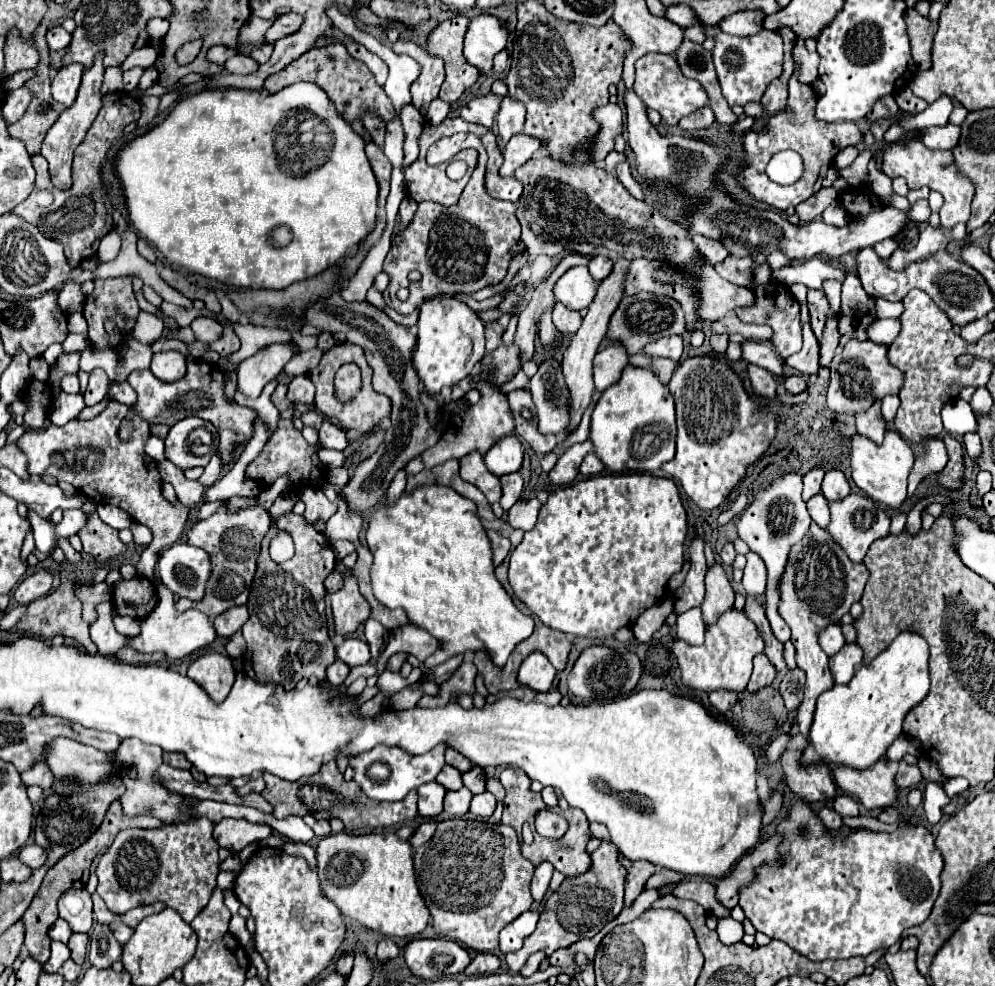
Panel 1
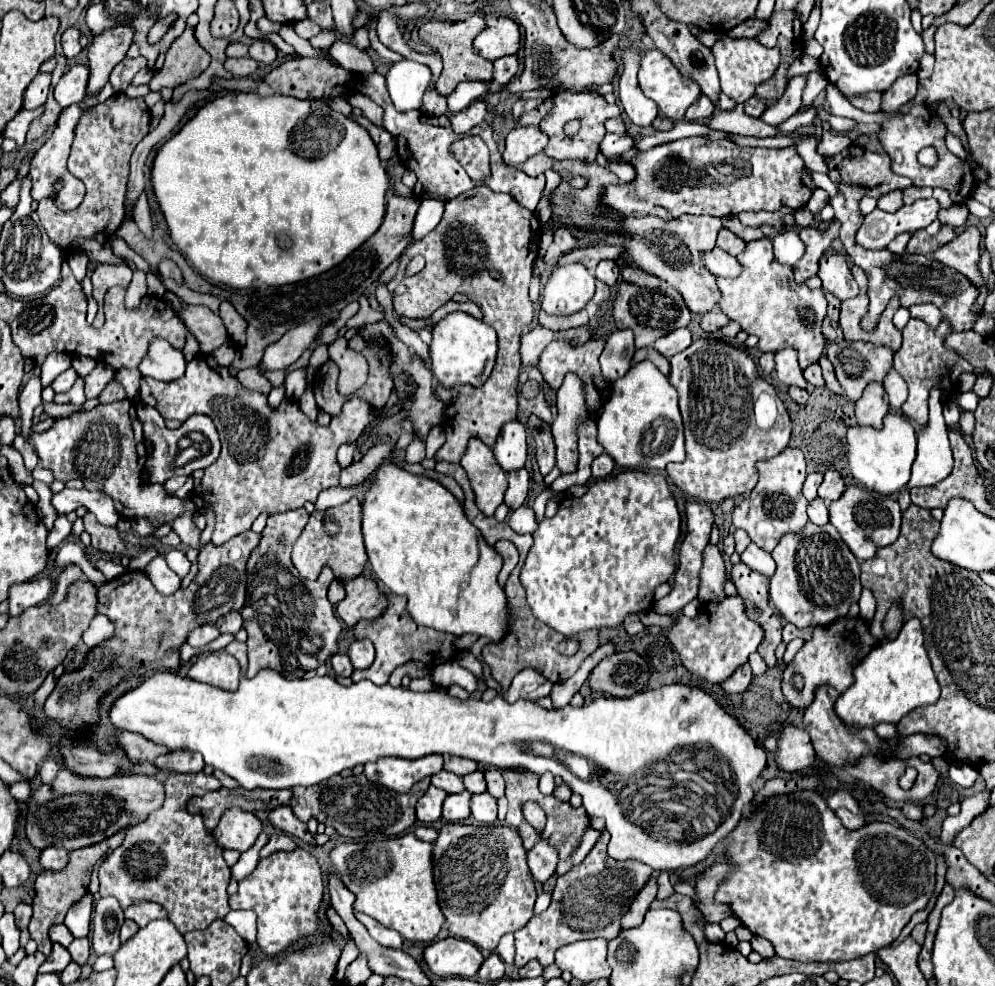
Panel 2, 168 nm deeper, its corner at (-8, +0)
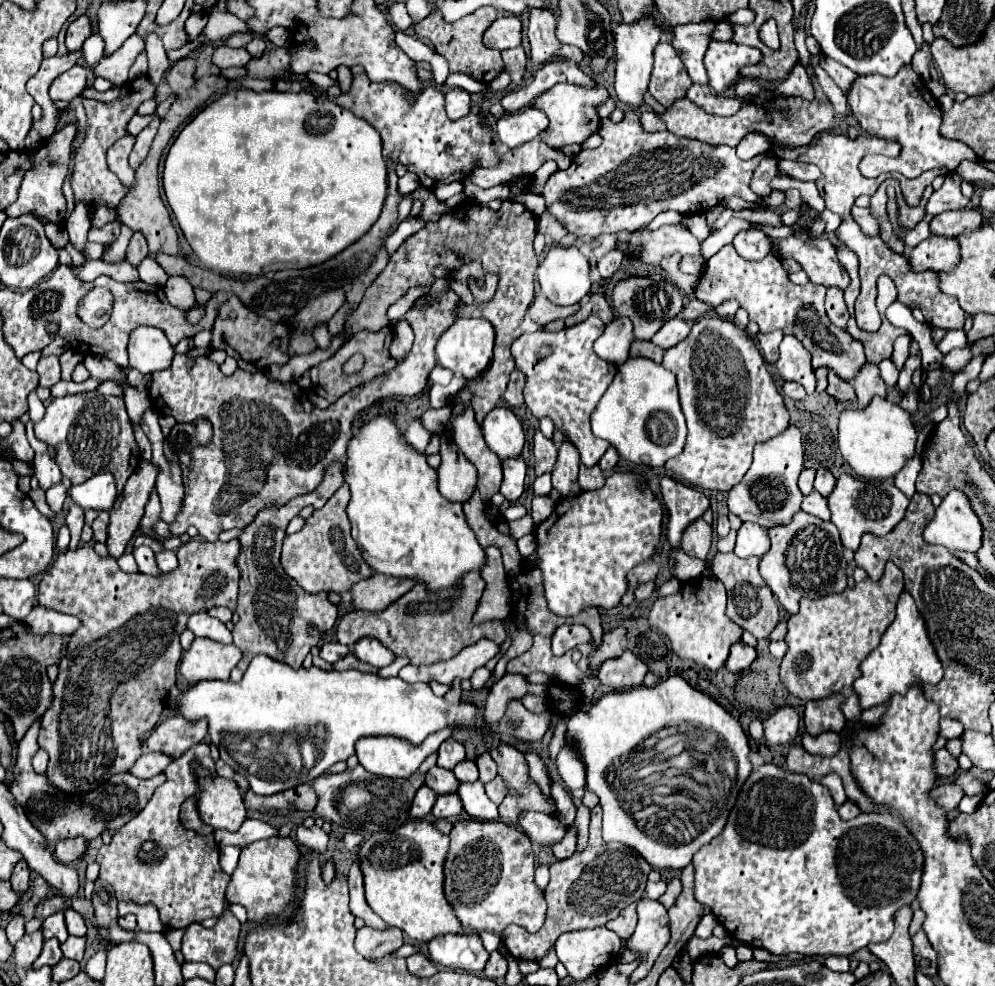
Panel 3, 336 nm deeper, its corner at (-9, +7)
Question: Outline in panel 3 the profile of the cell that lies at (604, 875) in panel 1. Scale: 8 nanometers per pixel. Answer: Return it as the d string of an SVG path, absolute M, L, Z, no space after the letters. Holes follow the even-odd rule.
M596 805L592 809L590 837L586 847L574 853L572 857L550 865L550 881L544 891L548 901L548 913L542 929L538 933L526 933L526 929L520 929L518 925L508 925L502 931L502 943L512 957L538 961L546 955L546 951L556 943L556 939L562 933L606 925L610 919L618 917L618 913L626 905L636 903L644 897L644 887L652 867L632 847L602 841L600 821L602 821L602 809L600 805Z

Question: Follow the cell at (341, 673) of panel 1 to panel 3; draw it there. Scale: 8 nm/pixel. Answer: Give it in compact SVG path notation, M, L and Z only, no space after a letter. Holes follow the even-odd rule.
M324 643L320 647L320 657L328 663L334 663L338 659L342 659L350 649L346 645L340 645L340 643Z

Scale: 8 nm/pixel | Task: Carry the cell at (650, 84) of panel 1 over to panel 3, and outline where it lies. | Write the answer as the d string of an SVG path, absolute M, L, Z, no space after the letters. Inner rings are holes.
M660 43L654 49L654 69L648 83L650 95L664 107L686 95L688 85L692 85L680 57L670 43Z

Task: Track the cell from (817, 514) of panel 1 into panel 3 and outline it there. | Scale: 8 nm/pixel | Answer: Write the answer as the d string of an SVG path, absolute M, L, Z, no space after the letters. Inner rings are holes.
M812 491L810 495L806 495L806 497L804 497L804 501L802 501L802 511L810 513L810 515L814 515L814 517L822 519L822 521L830 521L828 501L826 501L820 493L816 493L816 491Z

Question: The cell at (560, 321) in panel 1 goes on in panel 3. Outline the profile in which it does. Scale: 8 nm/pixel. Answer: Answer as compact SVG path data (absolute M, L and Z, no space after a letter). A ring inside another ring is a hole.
M538 295L538 297L532 301L532 305L530 305L530 309L528 309L528 315L530 315L530 319L532 319L534 323L538 323L540 327L544 327L544 325L550 323L550 321L564 319L564 317L568 317L568 315L574 315L578 309L580 309L578 303L576 303L576 305L568 305L568 307L560 307L560 305L552 305L544 295Z

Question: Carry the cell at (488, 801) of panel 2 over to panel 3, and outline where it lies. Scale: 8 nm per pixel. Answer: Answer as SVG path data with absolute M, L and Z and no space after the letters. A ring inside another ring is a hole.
M480 781L460 783L456 793L462 799L464 811L472 819L480 819L480 821L494 821L494 819L498 819L498 807L496 807L496 803L488 801L488 795L484 793L484 785Z

